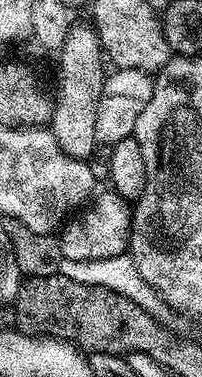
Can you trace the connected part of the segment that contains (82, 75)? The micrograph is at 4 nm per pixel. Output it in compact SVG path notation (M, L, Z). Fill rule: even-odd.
M74 21L57 62L57 98L53 107L51 129L59 146L75 158L92 159L93 149L99 146L95 136L95 119L99 113L99 96L107 77L105 50L97 35L96 26L88 21ZM86 22L86 23L85 23Z

